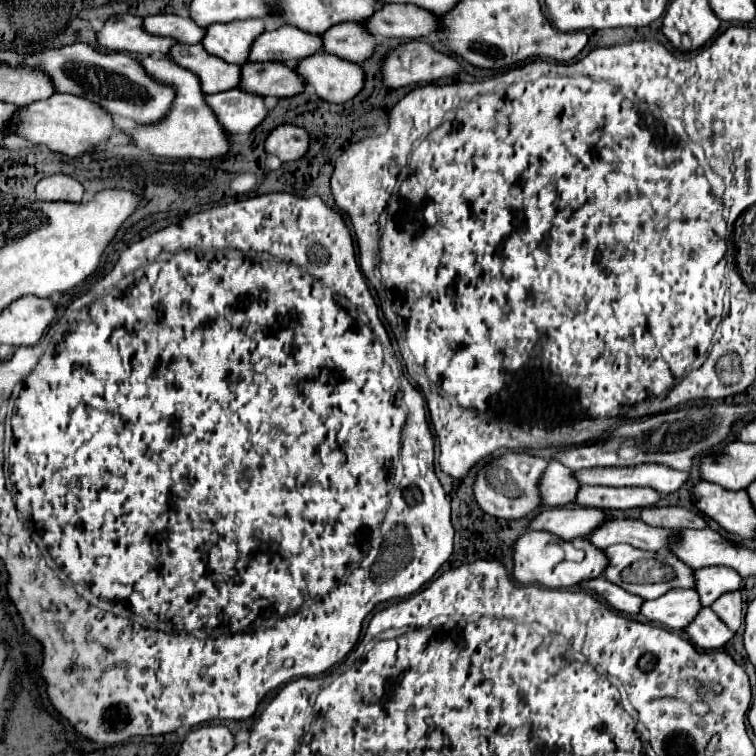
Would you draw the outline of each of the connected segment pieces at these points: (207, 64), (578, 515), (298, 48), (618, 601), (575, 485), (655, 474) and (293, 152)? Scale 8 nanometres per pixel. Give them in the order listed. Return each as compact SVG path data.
M177 44L173 60L187 70L191 68L201 78L205 94L233 90L241 84L241 66L227 64L225 60L209 54L201 44Z
M551 508L541 512L533 522L531 530L549 530L559 538L589 536L611 516L599 508Z
M283 24L277 30L263 32L249 54L251 62L299 62L323 50L323 36L309 34L293 24Z
M593 578L593 580L587 580L587 582L581 582L581 588L597 592L603 600L607 600L609 606L613 606L615 610L625 612L625 614L639 614L641 604L645 602L643 598L633 596L633 594L625 592L623 588L615 586L607 578Z
M551 460L545 478L541 478L541 494L545 506L565 506L575 502L581 484L575 478L575 472L563 466L559 460Z
M641 464L629 468L601 468L601 470L579 470L577 478L581 484L601 486L649 486L657 492L671 494L685 486L689 472L679 472L663 464Z
M283 124L277 126L265 140L265 152L277 156L281 162L293 162L307 154L309 134L305 128Z

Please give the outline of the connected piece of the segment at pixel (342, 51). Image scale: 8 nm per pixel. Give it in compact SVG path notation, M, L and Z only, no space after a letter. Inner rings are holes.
M343 22L341 26L333 26L333 30L325 32L325 52L357 64L369 60L379 42L365 26L365 22Z

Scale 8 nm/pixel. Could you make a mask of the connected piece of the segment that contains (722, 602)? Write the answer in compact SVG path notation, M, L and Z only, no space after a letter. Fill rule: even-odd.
M739 592L733 594L723 594L717 602L713 602L711 610L729 626L731 632L737 632L741 626L741 610L743 610L743 600Z

